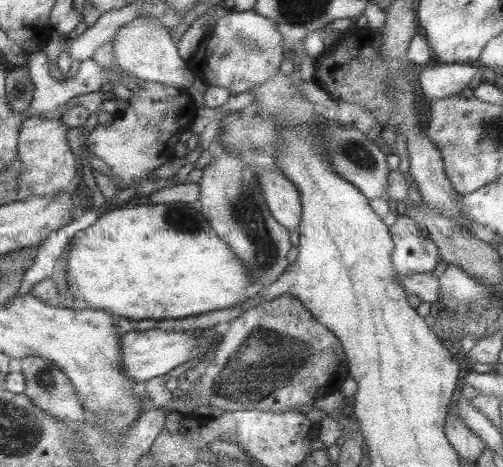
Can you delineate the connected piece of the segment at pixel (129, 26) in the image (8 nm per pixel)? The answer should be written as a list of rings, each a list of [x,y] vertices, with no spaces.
[[[137,17],[115,31],[113,35],[113,58],[115,58],[115,64],[121,66],[122,70],[141,80],[175,87],[183,91],[193,85],[196,74],[179,56],[175,44],[176,42],[171,39],[171,33],[167,31],[167,27],[161,25],[161,21]]]

